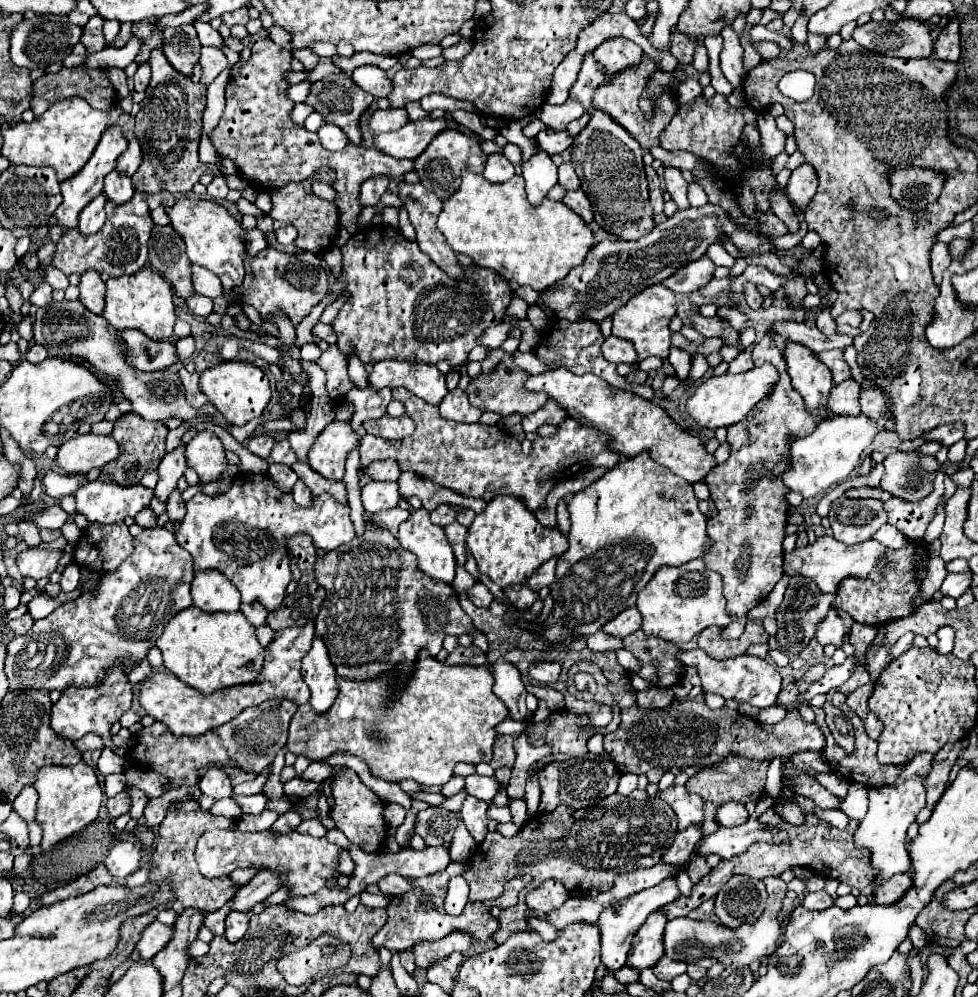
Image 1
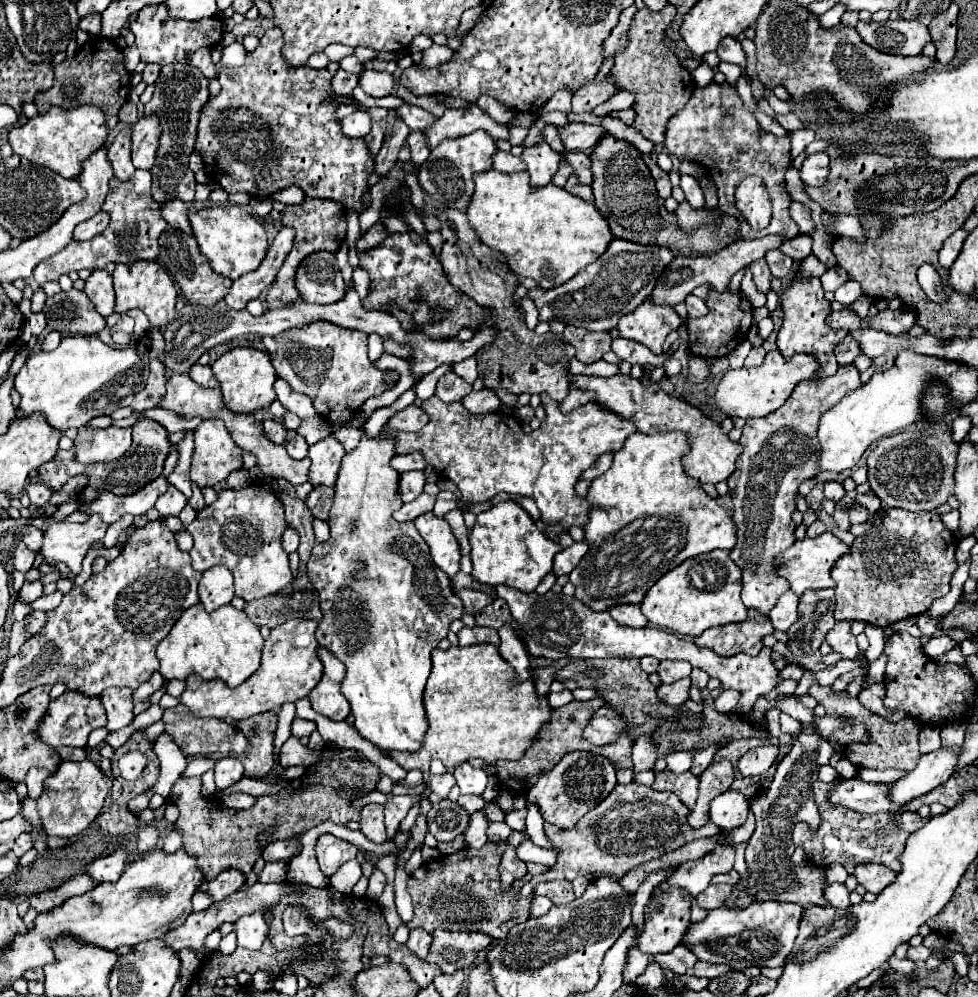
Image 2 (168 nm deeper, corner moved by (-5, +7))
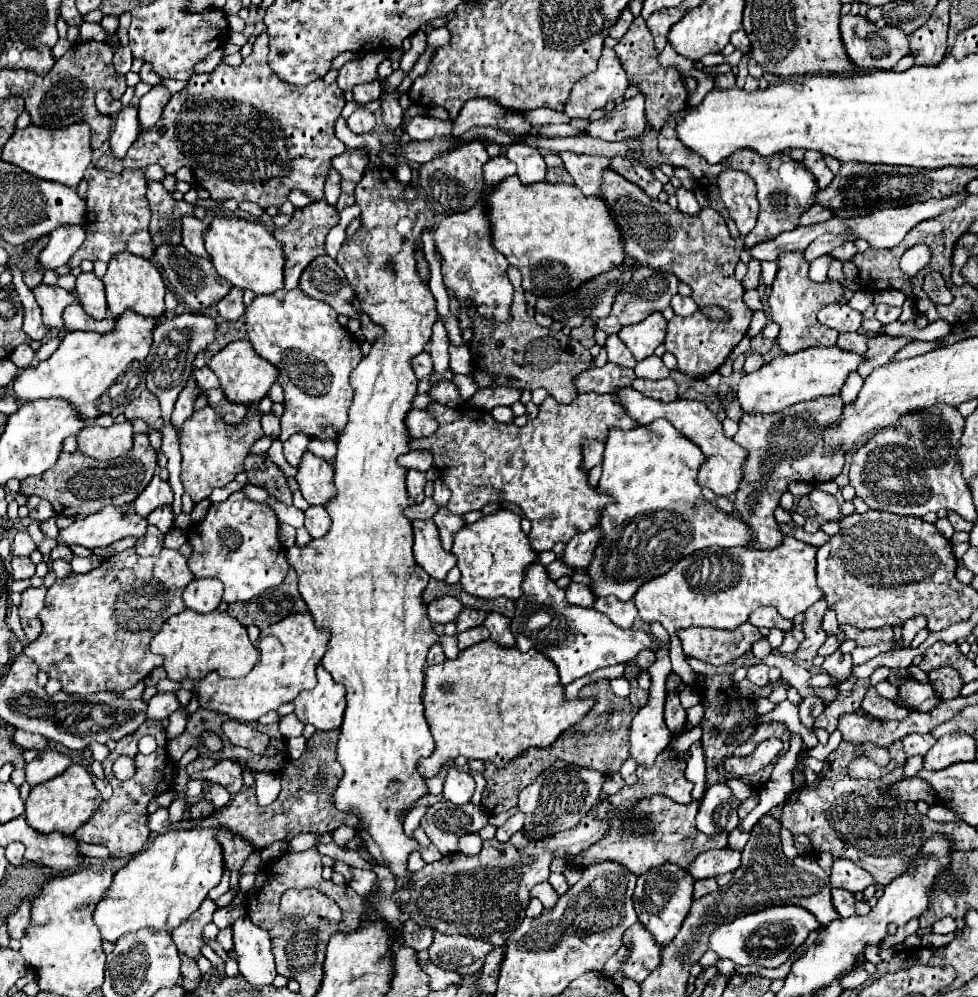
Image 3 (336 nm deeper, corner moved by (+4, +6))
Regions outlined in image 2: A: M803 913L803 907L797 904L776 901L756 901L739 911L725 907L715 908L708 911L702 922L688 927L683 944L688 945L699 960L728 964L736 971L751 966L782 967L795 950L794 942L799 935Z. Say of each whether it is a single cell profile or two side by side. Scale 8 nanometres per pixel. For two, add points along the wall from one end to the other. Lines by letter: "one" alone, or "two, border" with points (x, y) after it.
A: one

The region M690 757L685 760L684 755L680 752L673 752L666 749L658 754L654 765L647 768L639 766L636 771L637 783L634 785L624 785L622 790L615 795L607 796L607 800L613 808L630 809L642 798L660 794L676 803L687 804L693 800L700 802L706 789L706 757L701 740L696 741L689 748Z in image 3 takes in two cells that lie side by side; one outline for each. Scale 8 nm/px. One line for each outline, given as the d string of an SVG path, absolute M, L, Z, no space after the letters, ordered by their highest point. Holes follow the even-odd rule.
M701 740L696 741L689 748L690 757L686 761L686 769L684 769L684 777L693 783L692 800L700 802L706 789L706 757Z
M666 749L665 751L661 751L658 754L658 758L656 759L654 765L651 765L647 768L643 766L639 766L636 771L637 775L637 783L634 785L624 785L622 790L618 791L615 795L607 796L607 800L610 801L610 804L613 808L622 808L622 809L630 809L633 805L636 804L638 800L642 800L642 798L653 796L653 794L660 794L676 803L687 804L691 803L692 800L692 788L694 787L693 783L688 781L686 777L684 777L684 769L686 769L686 760L684 755L680 752L673 752L671 750Z

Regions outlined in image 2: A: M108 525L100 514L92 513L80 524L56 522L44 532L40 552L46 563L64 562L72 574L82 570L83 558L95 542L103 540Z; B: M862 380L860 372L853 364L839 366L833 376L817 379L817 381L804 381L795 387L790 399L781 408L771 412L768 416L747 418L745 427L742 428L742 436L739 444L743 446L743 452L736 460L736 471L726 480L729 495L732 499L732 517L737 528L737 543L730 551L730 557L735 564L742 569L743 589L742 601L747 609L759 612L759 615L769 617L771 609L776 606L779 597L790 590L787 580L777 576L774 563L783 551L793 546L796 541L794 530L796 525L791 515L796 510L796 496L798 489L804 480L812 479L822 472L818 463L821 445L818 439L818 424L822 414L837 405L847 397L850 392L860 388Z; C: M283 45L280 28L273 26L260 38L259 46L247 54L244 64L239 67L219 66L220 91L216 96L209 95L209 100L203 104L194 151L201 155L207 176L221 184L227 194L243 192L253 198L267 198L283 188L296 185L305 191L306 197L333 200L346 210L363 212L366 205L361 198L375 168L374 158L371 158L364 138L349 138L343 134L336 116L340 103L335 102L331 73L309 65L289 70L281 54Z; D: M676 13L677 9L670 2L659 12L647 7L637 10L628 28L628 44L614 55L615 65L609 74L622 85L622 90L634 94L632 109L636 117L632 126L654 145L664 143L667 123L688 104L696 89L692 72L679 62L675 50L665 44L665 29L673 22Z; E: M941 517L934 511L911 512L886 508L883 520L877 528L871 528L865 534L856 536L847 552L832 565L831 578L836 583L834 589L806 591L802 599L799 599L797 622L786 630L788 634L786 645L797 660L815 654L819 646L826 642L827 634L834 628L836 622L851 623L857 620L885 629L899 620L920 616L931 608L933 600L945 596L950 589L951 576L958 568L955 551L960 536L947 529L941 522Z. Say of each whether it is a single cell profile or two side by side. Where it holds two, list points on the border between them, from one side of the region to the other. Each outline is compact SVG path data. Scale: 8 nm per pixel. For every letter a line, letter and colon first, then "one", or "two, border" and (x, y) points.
A: one
B: one
C: one
D: one
E: two, border (834, 589), (835, 605), (833, 617), (836, 621)

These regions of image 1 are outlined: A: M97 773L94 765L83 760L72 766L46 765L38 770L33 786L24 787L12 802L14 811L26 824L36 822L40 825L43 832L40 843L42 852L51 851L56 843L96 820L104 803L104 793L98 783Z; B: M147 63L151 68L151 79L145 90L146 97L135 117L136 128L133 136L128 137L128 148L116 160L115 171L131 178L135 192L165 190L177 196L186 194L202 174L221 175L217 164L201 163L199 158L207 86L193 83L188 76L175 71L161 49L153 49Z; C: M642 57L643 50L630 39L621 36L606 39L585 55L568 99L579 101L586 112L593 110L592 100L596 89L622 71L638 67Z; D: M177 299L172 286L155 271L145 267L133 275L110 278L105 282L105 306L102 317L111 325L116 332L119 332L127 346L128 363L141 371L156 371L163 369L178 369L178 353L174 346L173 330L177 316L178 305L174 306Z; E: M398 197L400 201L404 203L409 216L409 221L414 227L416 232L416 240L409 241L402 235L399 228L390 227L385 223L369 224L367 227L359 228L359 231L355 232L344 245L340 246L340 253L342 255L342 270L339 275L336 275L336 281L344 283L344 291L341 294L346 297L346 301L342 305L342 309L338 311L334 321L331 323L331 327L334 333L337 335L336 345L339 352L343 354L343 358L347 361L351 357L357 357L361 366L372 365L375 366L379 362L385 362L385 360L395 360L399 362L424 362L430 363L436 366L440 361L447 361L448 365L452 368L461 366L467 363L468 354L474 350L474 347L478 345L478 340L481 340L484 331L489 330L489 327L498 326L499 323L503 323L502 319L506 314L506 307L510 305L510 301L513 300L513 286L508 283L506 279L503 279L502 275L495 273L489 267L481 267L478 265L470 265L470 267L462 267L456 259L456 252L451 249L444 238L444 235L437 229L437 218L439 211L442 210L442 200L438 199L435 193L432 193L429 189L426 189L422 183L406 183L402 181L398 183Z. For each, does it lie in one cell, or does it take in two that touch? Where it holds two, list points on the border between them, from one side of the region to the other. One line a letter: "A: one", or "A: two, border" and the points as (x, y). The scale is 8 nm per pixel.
A: two, border (33, 785), (38, 795), (36, 821)
B: two, border (133, 136), (139, 142), (142, 158), (131, 177)
C: two, border (591, 52), (593, 58), (600, 65), (604, 81)
D: two, border (119, 332), (133, 328), (140, 330), (154, 340), (172, 339)
E: two, border (415, 240), (419, 248), (450, 275), (458, 277), (461, 274), (461, 266)

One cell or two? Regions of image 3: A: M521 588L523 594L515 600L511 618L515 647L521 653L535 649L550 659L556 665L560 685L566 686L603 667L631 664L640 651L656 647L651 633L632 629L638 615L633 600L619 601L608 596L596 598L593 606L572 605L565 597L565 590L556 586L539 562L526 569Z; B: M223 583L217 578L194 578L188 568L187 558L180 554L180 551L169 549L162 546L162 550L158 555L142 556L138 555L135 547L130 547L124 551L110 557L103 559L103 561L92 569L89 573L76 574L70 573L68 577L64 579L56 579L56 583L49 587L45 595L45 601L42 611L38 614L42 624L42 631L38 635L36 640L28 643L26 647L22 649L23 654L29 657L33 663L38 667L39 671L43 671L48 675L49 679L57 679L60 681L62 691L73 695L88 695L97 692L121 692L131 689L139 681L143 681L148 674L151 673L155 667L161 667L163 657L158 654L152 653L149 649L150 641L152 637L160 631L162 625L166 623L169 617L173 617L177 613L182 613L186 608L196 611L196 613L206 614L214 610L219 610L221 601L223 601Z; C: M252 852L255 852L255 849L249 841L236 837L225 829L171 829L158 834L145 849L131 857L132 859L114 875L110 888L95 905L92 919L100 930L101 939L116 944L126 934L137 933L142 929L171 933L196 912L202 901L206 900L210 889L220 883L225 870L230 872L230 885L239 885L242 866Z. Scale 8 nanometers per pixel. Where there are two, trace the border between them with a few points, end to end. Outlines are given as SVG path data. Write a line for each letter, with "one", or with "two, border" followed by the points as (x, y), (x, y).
A: two, border (592, 606), (603, 612), (619, 627), (631, 628)
B: two, border (195, 578), (183, 590), (182, 599), (187, 607)
C: two, border (216, 831), (215, 838), (220, 845), (224, 870)

